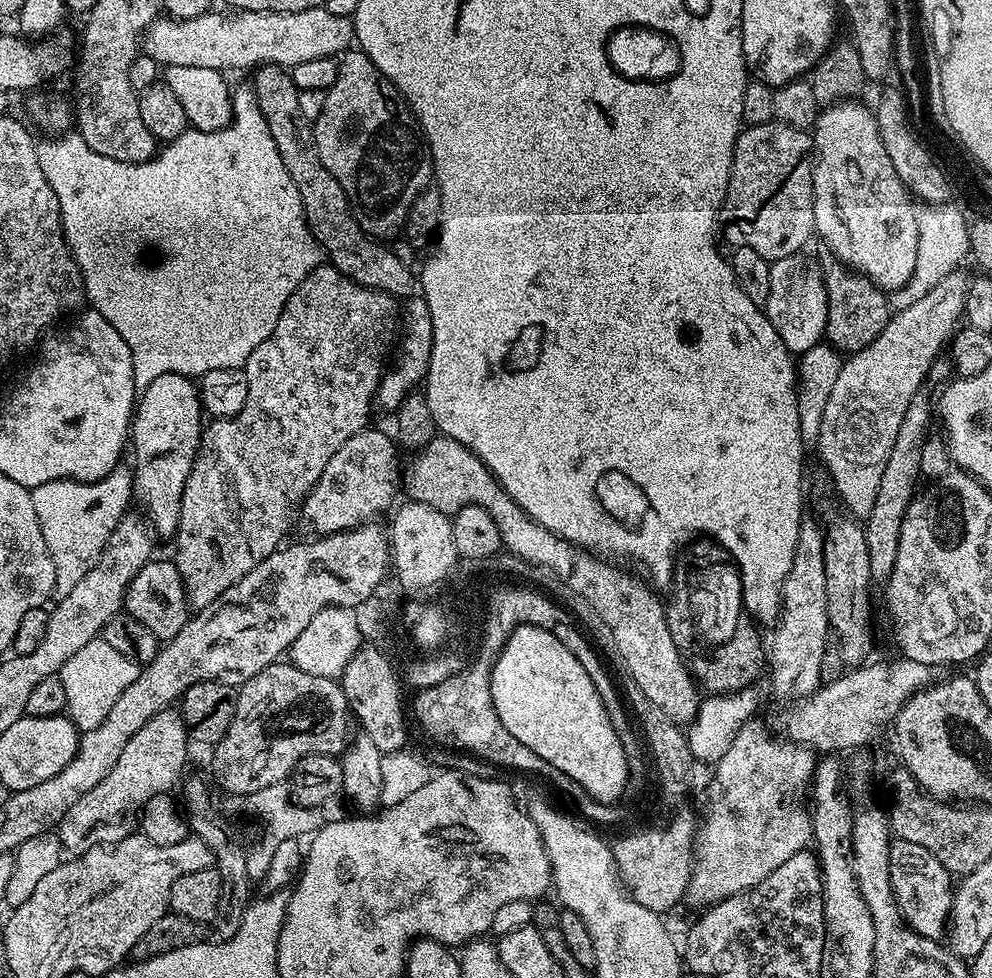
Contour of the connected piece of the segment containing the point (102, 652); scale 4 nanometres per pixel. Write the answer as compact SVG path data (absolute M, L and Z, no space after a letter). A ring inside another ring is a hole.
M103 638L91 640L58 673L62 686L66 686L66 716L81 733L94 730L94 726L101 724L106 714L110 714L110 708L114 706L114 702L118 702L122 690L126 690L126 686L130 686L130 682L138 678L140 670L141 665L126 658Z

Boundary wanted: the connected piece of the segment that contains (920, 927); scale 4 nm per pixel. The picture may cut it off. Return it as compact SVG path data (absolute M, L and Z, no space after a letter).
M893 839L890 846L890 886L896 895L904 923L909 928L913 928L918 934L922 934L931 940L940 940L945 935L952 915L954 876L953 873L946 870L946 866L942 866L942 862L938 862L938 858L934 858L934 854L930 854L930 850L926 850L926 846L918 846L915 842Z

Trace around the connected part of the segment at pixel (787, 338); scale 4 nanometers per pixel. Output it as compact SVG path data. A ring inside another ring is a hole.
M804 254L771 261L770 298L766 298L762 307L789 352L799 354L821 343L825 339L828 303L826 286L817 261L812 258L807 260Z

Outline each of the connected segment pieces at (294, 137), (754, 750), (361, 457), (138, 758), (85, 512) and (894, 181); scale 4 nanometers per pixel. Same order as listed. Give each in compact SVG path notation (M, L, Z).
M274 64L257 67L254 75L256 77L250 84L258 98L262 118L266 118L266 126L270 126L270 134L274 138L274 146L278 146L278 155L282 158L282 166L286 166L286 174L290 174L290 178L294 178L294 186L298 186L308 228L312 237L320 243L327 263L364 288L373 288L397 298L411 297L418 284L417 277L411 272L413 269L403 264L389 245L388 248L384 245L387 243L364 233L358 226L342 186L338 186L338 178L322 166L312 133L313 121L306 119L299 110L300 89L294 86L291 75Z
M756 722L744 725L730 750L726 750L726 754L722 754L722 758L714 764L716 773L704 796L705 816L699 821L696 834L687 903L697 904L700 910L704 910L734 894L758 886L758 882L774 874L782 862L794 858L794 854L805 851L813 843L812 817L806 797L810 792L812 775L816 772L816 762L813 749L784 738L775 740L767 736Z
M369 426L354 434L326 462L326 470L322 470L318 482L302 501L304 520L316 531L313 533L331 534L358 528L380 518L376 516L387 513L397 503L396 491L399 493L402 488L402 463L396 453L397 441L389 433L388 436Z
M179 711L159 712L153 720L146 722L146 726L126 742L122 754L118 754L118 762L114 762L114 770L110 770L90 794L82 794L82 798L66 810L58 829L63 851L68 854L89 852L91 848L111 846L133 835L146 802L150 802L154 794L171 793L172 787L181 783L188 748L188 731Z
M118 466L101 480L55 480L31 489L34 514L38 514L38 526L42 530L42 538L50 550L56 567L55 595L57 597L70 594L70 590L74 590L74 586L93 569L94 562L98 562L110 534L114 534L114 526L118 526L120 519L129 511L134 500L132 494L133 469L124 467Z
M841 102L827 105L817 115L810 135L814 145L812 166L812 205L814 206L815 235L830 246L830 250L853 272L867 276L891 294L906 286L918 262L918 208L905 188L886 146L882 146L880 131L871 107L863 108L860 102Z

